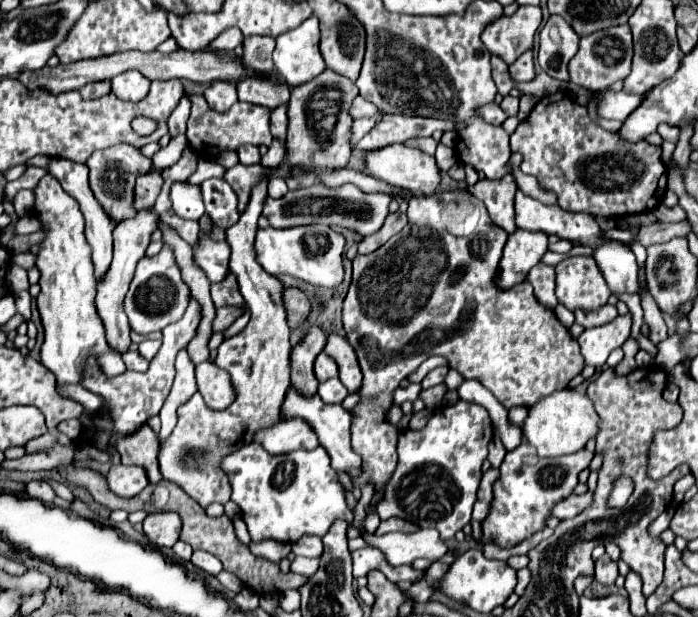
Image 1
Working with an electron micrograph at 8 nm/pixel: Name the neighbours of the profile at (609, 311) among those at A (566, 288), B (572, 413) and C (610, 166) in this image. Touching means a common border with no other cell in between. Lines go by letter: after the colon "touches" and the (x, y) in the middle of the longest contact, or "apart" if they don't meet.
A: touches (590, 309)
B: apart
C: apart

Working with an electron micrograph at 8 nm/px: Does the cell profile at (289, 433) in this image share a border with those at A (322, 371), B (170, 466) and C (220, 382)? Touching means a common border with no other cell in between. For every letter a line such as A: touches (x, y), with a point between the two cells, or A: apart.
A: apart
B: touches (264, 428)
C: apart

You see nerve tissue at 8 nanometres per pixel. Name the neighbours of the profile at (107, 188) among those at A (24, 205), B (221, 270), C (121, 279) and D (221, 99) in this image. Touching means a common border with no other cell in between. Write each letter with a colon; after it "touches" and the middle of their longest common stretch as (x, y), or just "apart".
A: apart
B: apart
C: touches (127, 219)
D: apart

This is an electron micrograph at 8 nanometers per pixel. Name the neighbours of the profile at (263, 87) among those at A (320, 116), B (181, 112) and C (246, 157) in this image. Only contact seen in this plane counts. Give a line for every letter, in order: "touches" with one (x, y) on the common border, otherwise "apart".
A: touches (289, 95)
B: apart
C: apart

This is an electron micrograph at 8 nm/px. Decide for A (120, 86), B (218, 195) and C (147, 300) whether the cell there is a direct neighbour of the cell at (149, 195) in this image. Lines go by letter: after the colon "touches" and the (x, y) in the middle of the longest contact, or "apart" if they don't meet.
A: apart
B: apart
C: apart

